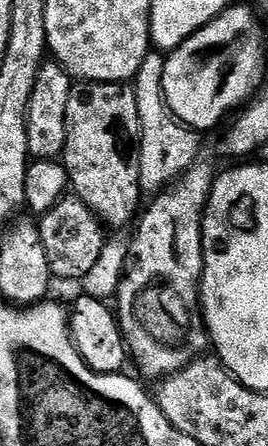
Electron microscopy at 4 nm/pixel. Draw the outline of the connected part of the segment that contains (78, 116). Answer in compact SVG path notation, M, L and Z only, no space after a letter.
M83 81L75 84L68 95L66 122L68 139L61 160L65 164L66 174L70 176L69 188L73 196L80 198L98 216L103 226L111 230L114 228L114 231L122 231L130 220L131 224L139 216L143 208L142 200L144 200L138 158L138 140L142 138L142 132L140 115L136 111L133 84L104 83L103 81Z

